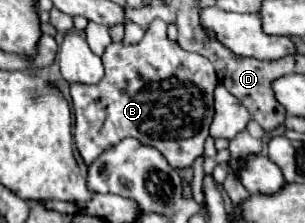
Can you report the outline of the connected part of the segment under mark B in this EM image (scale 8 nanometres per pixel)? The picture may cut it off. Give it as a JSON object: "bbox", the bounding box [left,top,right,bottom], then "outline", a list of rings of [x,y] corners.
{"bbox":[70,19,218,167],"outline":[[[154,19],[140,43],[110,43],[102,55],[106,69],[104,79],[98,85],[70,85],[76,115],[74,141],[88,167],[92,165],[92,159],[100,157],[104,151],[108,151],[108,147],[120,143],[120,139],[126,137],[134,137],[144,145],[156,147],[172,167],[190,167],[198,157],[204,155],[204,143],[208,139],[208,129],[212,123],[212,103],[214,89],[218,87],[218,77],[206,57],[184,51],[176,41],[170,41],[166,27],[168,23],[164,23],[162,19]]]}

